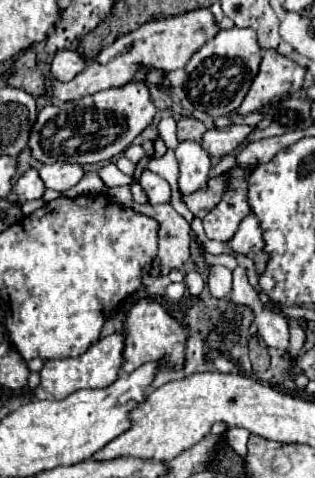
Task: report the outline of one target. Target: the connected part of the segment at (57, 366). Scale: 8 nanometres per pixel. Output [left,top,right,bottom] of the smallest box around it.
[41,333,125,399]

